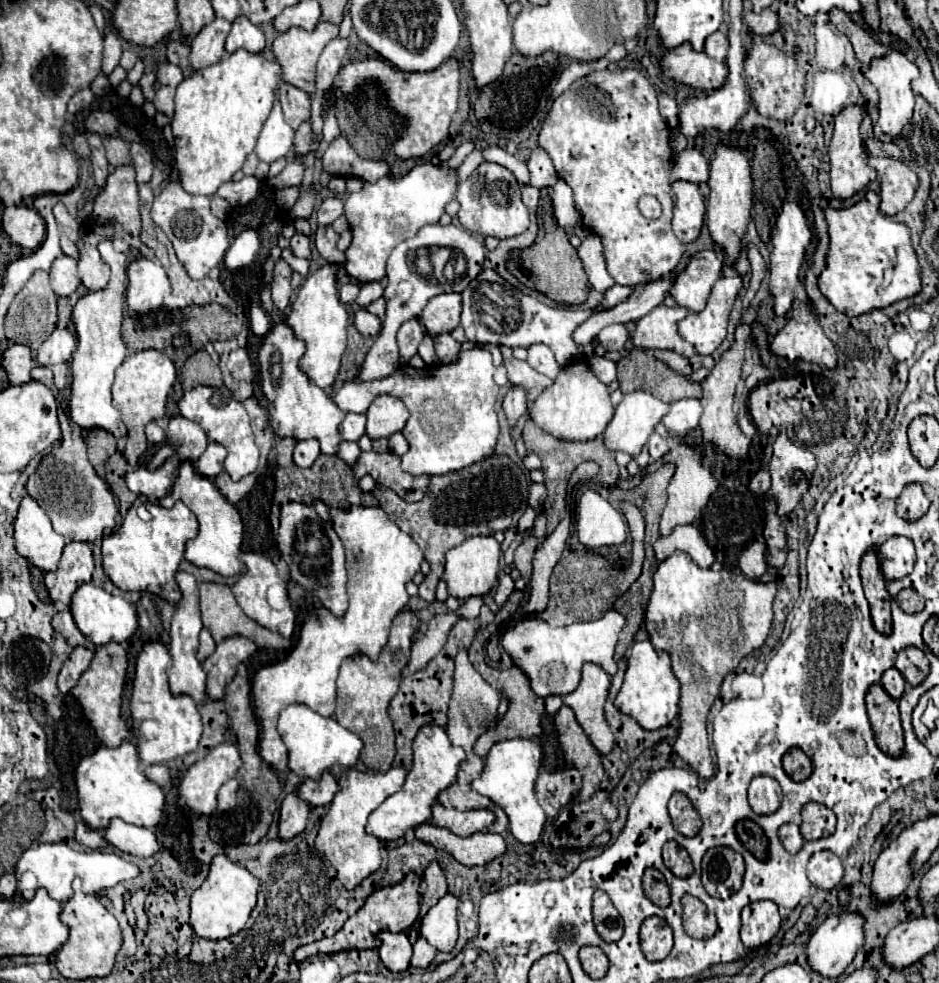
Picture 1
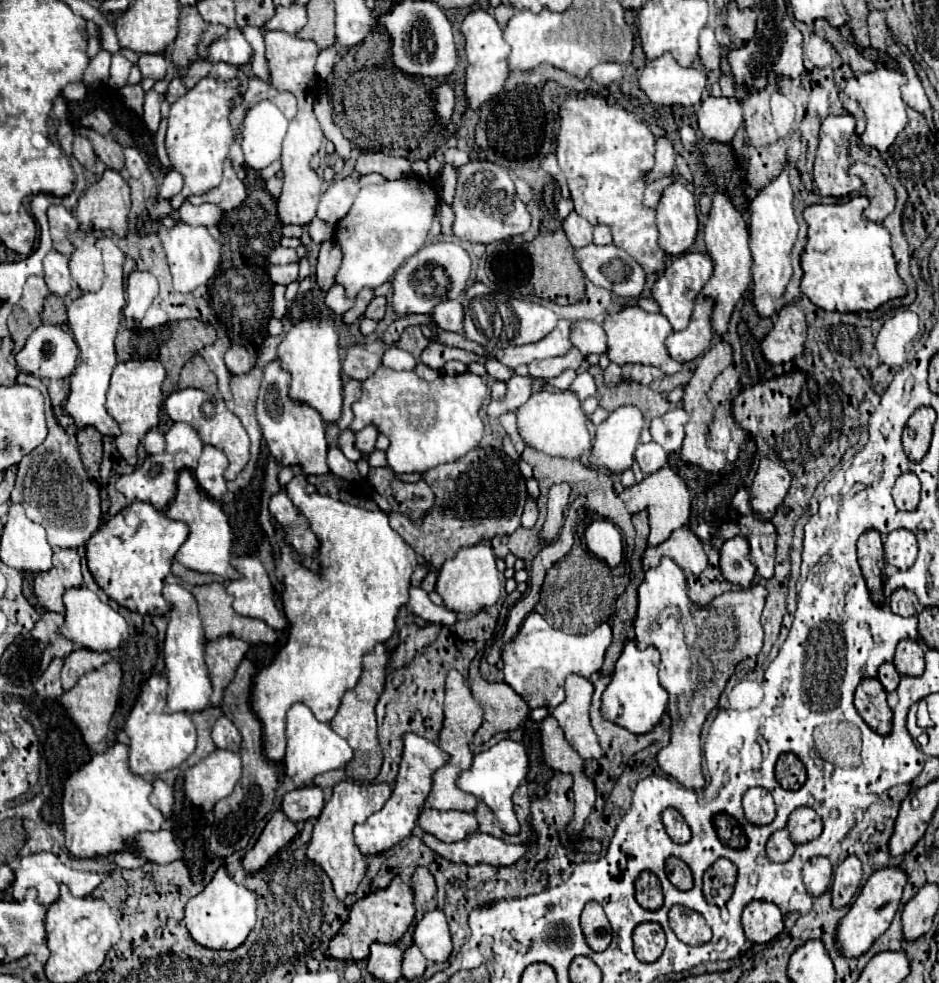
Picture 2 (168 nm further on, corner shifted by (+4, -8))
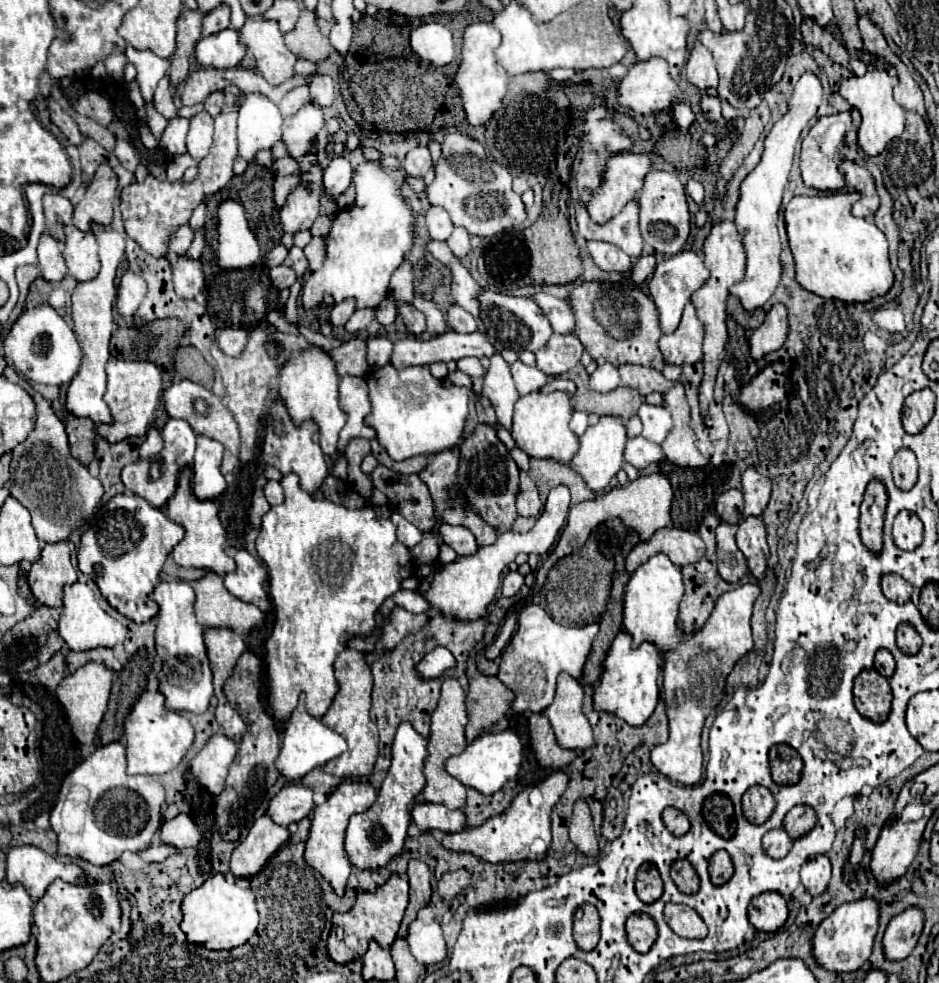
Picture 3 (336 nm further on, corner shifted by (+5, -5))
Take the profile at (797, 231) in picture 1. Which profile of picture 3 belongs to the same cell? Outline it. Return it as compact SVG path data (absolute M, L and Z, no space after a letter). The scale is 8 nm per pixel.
M806 72L800 76L794 94L790 98L790 110L786 116L782 116L774 128L770 130L766 142L764 142L764 154L758 166L744 178L740 186L740 200L736 206L736 226L738 230L746 230L744 236L744 248L746 248L746 276L742 282L734 284L730 292L740 298L742 306L746 310L762 308L768 298L774 294L780 278L782 278L782 264L780 264L780 236L778 236L778 218L780 218L780 206L782 206L782 194L784 186L788 182L788 174L792 168L792 156L794 148L798 144L800 132L808 124L810 118L816 116L816 110L822 102L822 84L820 78L814 72Z

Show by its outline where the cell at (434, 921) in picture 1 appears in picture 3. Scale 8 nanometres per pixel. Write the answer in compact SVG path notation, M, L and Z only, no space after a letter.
M430 906L422 908L408 930L408 944L412 956L420 964L438 964L446 958L446 942L442 936L442 928L435 921L435 915Z

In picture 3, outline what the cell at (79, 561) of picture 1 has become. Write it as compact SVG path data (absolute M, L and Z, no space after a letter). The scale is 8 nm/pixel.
M70 540L46 544L38 562L28 572L28 584L36 600L44 606L62 606L62 588L76 582L78 568L72 562L76 548Z

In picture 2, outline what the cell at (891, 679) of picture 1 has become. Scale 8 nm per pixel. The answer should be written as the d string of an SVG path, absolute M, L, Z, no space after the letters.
M883 663L883 665L879 667L879 675L877 675L877 679L883 683L885 691L895 691L897 685L899 685L901 675L897 673L897 669L895 669L893 663Z

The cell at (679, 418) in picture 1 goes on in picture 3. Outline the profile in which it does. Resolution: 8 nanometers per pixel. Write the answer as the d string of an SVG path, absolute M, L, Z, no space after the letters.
M642 404L638 410L638 418L644 424L642 436L656 442L656 444L662 444L674 426L674 418L664 406Z

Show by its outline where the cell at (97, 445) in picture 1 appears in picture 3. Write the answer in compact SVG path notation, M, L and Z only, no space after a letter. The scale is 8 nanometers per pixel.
M72 418L66 424L72 456L78 458L84 466L94 460L94 444L96 444L96 430L90 418Z

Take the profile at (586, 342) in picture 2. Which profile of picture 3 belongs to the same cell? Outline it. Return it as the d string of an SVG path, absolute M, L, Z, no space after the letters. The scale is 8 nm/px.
M538 292L532 296L532 300L538 302L538 306L544 310L544 314L548 316L552 330L556 334L574 334L574 326L576 326L576 318L572 312L572 306L566 300L554 298L550 294Z

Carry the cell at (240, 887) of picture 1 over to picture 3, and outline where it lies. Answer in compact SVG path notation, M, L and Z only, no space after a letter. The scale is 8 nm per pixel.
M222 874L208 878L200 888L192 890L182 900L182 932L188 942L200 944L210 950L232 950L246 944L258 926L256 898L250 888L240 888L238 884L230 884Z

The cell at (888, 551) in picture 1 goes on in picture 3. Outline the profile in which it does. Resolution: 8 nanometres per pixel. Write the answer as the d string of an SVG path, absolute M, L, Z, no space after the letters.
M902 510L894 520L892 538L900 550L916 550L922 544L922 522L918 516Z

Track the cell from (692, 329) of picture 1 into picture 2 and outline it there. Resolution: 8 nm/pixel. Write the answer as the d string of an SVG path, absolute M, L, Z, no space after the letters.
M697 295L689 327L683 331L675 331L667 337L665 347L675 361L679 363L693 361L711 347L713 341L711 309L713 309L713 301L705 299L703 295Z

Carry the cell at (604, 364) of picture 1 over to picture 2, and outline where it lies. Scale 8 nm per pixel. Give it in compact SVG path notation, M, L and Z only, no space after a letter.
M581 373L581 375L577 375L575 377L575 381L571 383L571 387L569 387L581 401L585 401L589 395L595 395L595 381L593 381L593 377L591 377L591 373Z

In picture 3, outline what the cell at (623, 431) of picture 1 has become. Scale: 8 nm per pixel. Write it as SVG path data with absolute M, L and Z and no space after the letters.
M602 416L600 422L596 426L590 426L582 436L580 436L580 450L578 454L572 458L570 466L586 480L586 484L600 492L604 490L610 480L618 474L618 470L624 464L624 446L626 446L628 434L626 434L626 426L618 416Z

